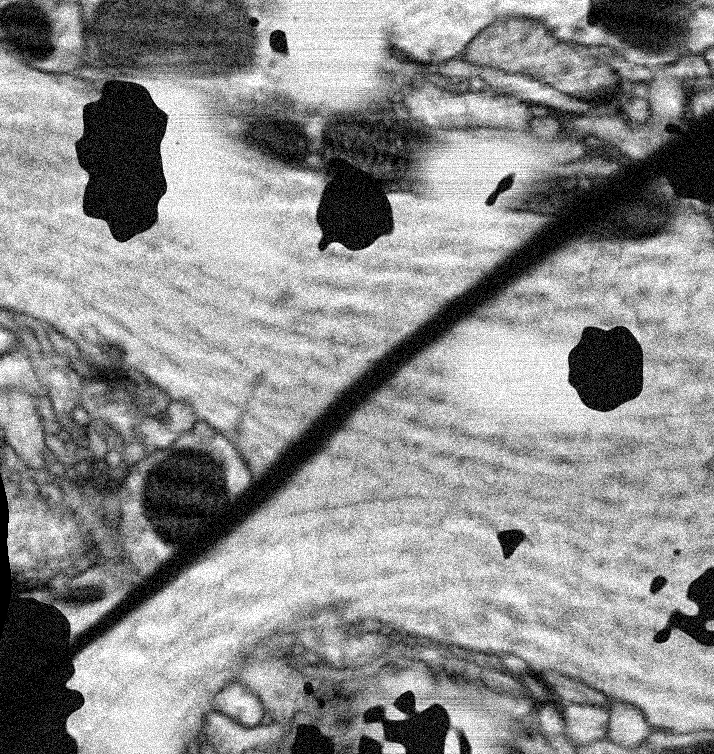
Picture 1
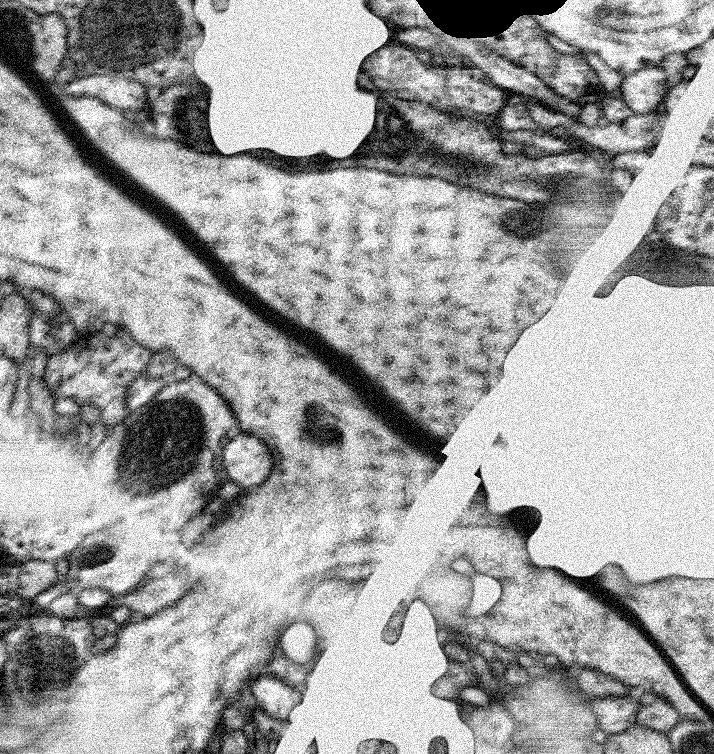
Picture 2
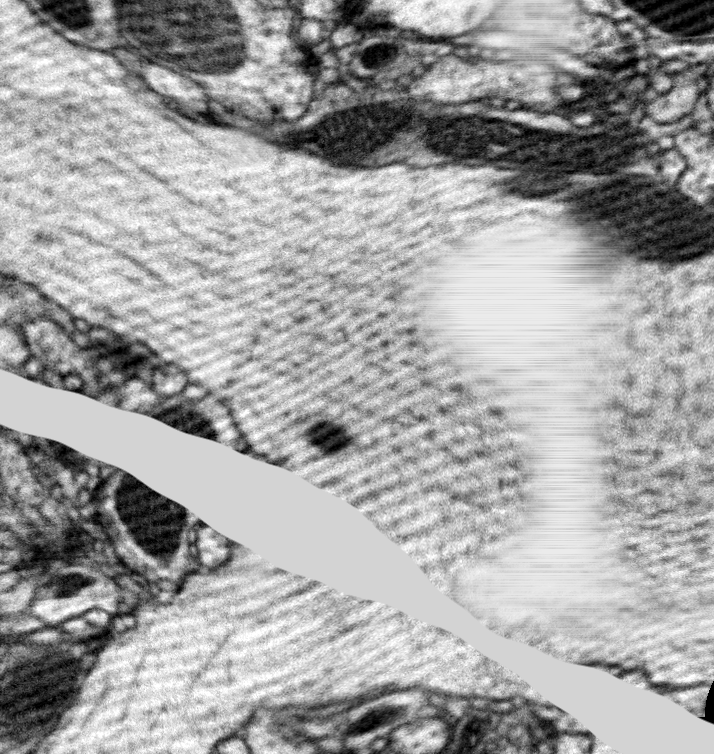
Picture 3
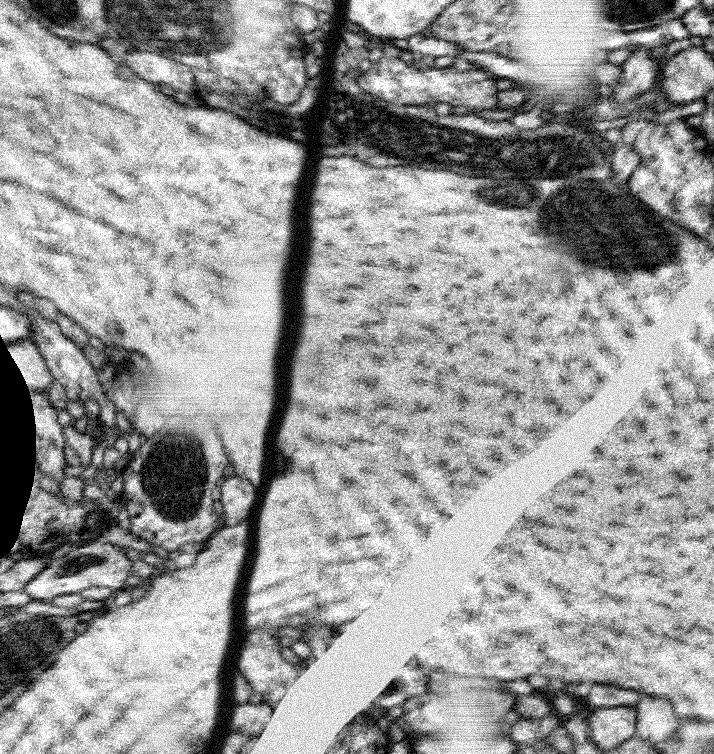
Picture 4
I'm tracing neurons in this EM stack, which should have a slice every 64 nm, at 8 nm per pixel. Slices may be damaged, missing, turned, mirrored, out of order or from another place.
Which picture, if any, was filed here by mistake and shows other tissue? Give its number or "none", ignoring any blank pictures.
none

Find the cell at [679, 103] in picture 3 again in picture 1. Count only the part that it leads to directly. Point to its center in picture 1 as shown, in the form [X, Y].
[666, 102]

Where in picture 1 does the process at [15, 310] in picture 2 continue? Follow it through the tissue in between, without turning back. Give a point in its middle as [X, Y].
[18, 371]

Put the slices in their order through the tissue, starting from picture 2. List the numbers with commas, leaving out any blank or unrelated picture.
2, 1, 4, 3

